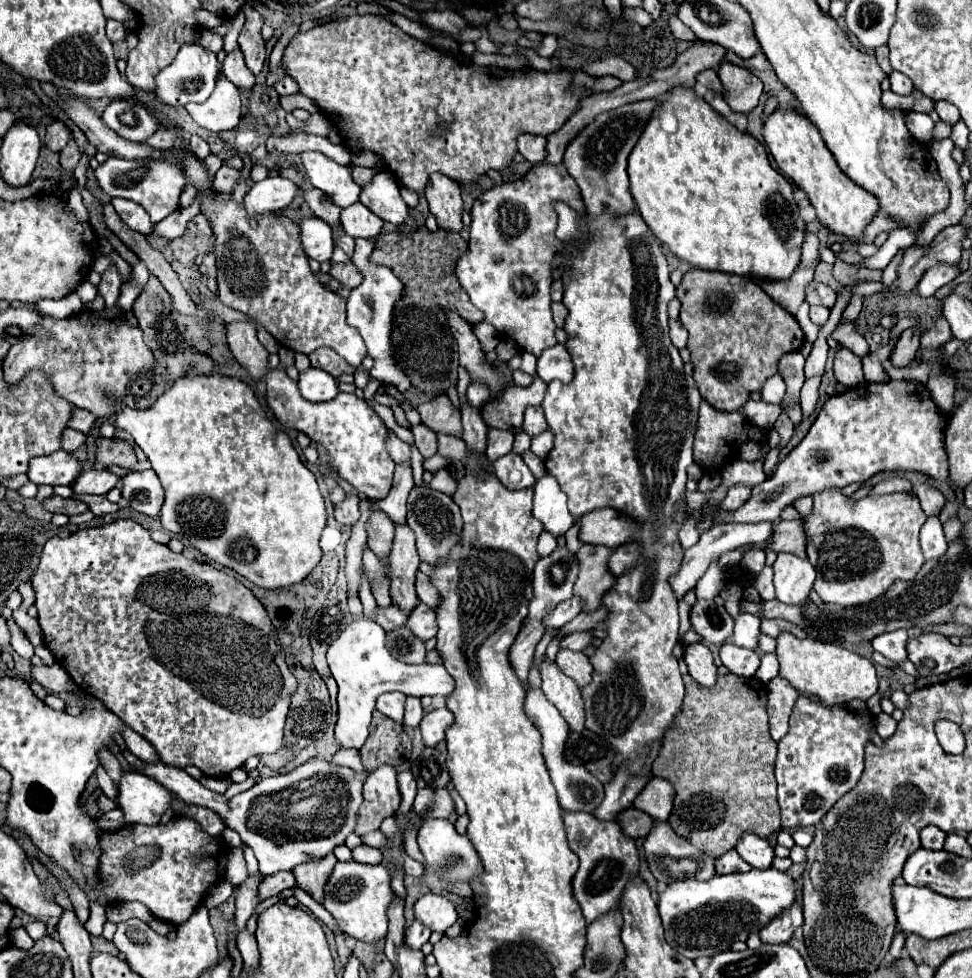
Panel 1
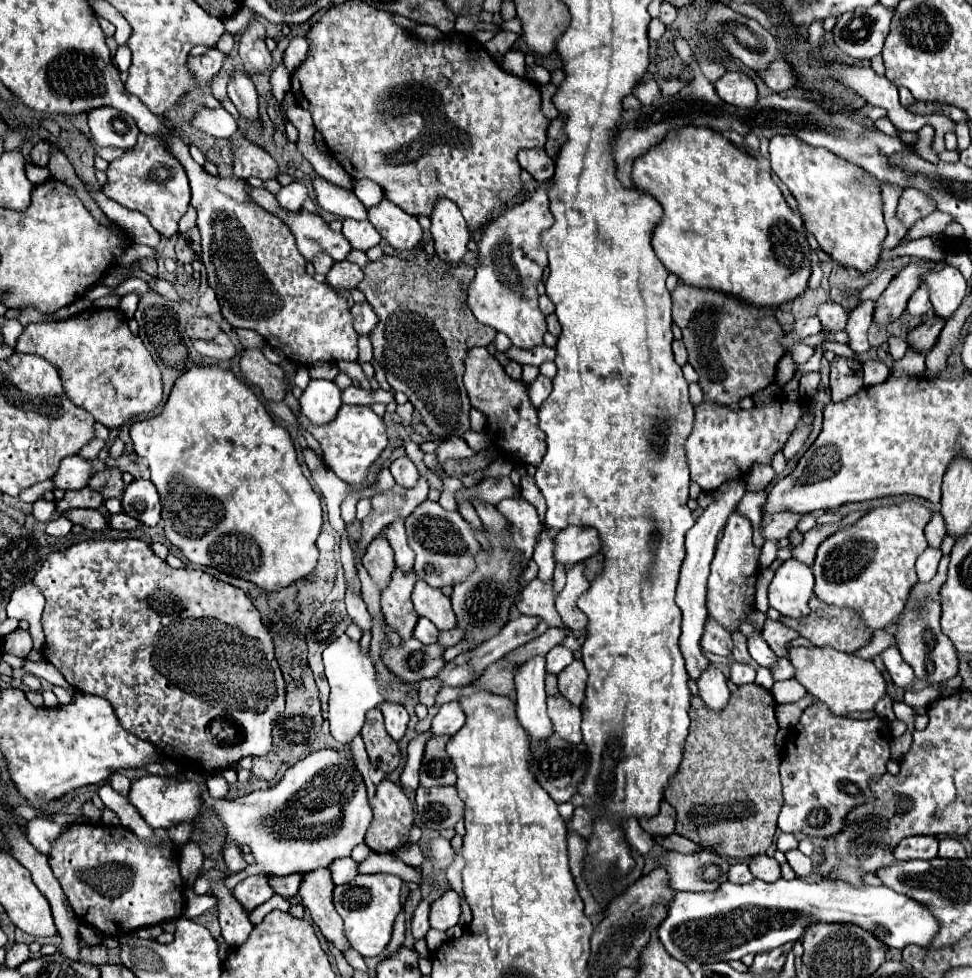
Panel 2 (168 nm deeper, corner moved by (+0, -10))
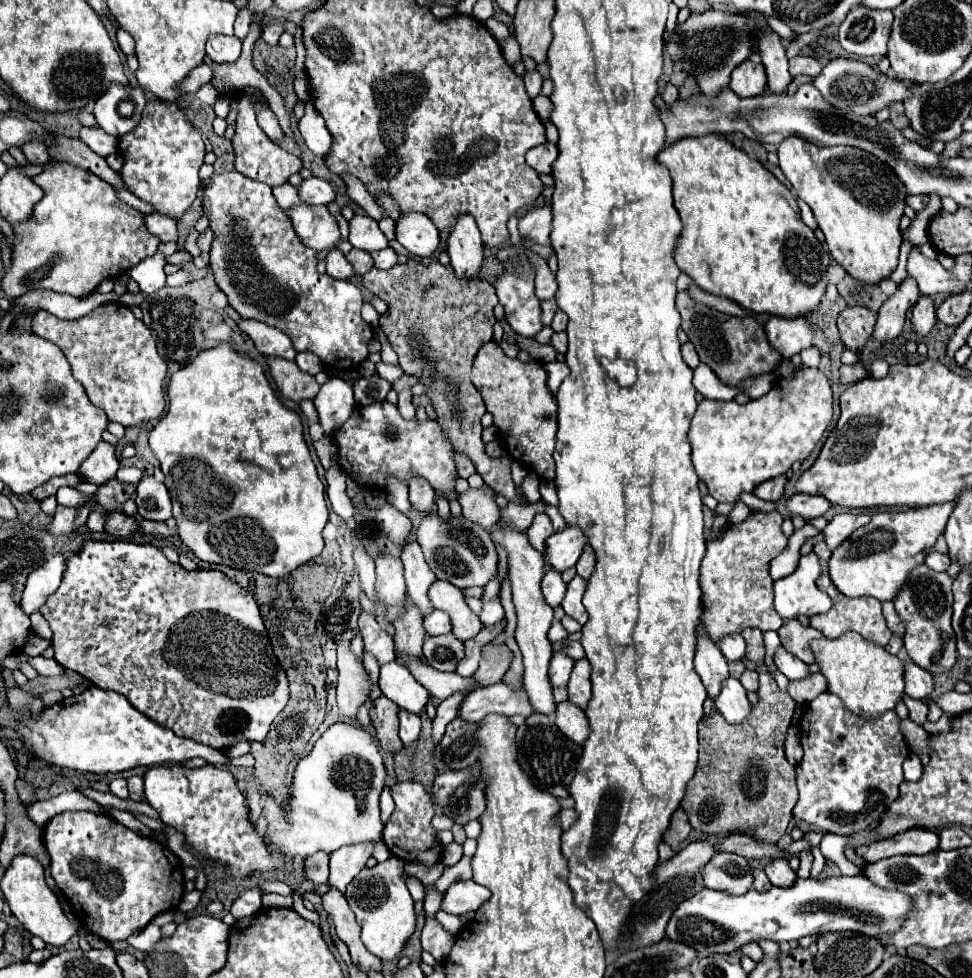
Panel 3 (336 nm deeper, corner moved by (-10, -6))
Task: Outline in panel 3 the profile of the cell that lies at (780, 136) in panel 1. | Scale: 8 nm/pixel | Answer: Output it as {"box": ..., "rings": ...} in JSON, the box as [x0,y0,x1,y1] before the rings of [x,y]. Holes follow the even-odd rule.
{"box":[778,137,906,285],"rings":[[[788,137],[784,143],[780,143],[778,165],[786,175],[786,179],[792,183],[792,187],[796,189],[798,197],[810,205],[814,219],[826,237],[826,245],[834,261],[840,263],[848,271],[848,275],[852,275],[862,283],[876,285],[882,279],[888,279],[898,265],[898,251],[902,243],[902,233],[898,223],[900,217],[904,215],[906,195],[898,175],[894,171],[890,175],[890,167],[886,163],[880,163],[880,159],[856,147],[836,145],[820,149],[798,137]]]}

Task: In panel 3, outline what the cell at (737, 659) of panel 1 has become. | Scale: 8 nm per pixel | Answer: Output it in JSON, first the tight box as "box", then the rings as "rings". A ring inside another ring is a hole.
{"box":[740,669,758,691],"rings":[[[746,669],[746,671],[742,673],[742,677],[740,677],[740,683],[744,685],[746,691],[758,691],[758,673]]]}

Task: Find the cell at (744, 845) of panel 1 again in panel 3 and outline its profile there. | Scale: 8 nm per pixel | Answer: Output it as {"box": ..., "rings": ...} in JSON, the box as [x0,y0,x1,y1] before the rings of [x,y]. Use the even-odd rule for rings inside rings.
{"box":[764,859,796,887],"rings":[[[786,859],[770,861],[770,865],[766,865],[764,871],[766,871],[770,883],[778,885],[778,887],[788,887],[788,885],[792,885],[796,881],[796,873],[790,869]]]}

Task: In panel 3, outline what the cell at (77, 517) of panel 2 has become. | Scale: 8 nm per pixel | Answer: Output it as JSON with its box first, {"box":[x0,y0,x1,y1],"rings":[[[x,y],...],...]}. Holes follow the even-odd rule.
{"box":[106,511,140,537],"rings":[[[114,511],[114,513],[106,513],[108,515],[108,521],[106,521],[106,531],[114,537],[128,537],[136,531],[140,531],[140,525],[136,519],[120,513],[120,511]]]}

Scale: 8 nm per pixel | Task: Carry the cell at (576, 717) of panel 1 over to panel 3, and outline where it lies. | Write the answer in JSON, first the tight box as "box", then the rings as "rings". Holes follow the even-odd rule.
{"box":[556,701,590,745],"rings":[[[564,701],[556,707],[556,727],[574,743],[582,745],[590,733],[590,725],[588,719],[584,715],[584,711],[576,705],[572,705],[570,701]]]}

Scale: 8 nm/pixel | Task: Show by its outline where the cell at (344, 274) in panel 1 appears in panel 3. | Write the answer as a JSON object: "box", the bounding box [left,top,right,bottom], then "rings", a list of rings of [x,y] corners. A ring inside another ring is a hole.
{"box":[346,249,374,275],"rings":[[[352,249],[352,251],[346,255],[346,259],[352,263],[352,267],[354,267],[354,271],[356,271],[358,275],[364,275],[364,273],[368,273],[368,271],[374,267],[374,261],[372,261],[370,253],[366,253],[366,251],[362,251],[362,249]]]}

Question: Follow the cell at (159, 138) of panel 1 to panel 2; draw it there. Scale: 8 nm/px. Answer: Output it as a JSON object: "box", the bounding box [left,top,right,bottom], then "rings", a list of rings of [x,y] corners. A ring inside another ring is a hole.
{"box":[94,145,126,161],"rings":[[[94,145],[94,149],[96,149],[96,155],[100,155],[102,159],[106,159],[106,161],[114,161],[114,159],[118,159],[118,157],[122,157],[126,151],[124,149],[116,149],[116,147],[104,147],[104,149],[98,149],[96,145]]]}

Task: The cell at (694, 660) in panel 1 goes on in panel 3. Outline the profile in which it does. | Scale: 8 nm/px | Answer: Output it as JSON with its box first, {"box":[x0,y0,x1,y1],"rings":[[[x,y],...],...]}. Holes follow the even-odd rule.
{"box":[714,677,750,725],"rings":[[[728,677],[726,683],[722,685],[722,691],[718,695],[718,699],[714,701],[718,713],[732,725],[742,723],[748,713],[750,713],[750,701],[746,697],[746,691],[742,687],[742,683],[734,677]]]}

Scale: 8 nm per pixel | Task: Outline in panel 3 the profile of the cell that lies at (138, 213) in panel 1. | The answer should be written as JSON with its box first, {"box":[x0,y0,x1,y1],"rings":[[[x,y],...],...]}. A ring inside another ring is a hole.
{"box":[146,215,178,241],"rings":[[[146,215],[146,229],[154,235],[160,237],[160,241],[176,241],[178,231],[176,231],[176,221],[174,219],[164,219],[164,215]]]}

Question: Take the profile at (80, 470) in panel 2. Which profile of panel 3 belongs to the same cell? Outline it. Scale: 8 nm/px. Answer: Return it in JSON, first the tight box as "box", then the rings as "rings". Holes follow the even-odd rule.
{"box":[78,441,120,485],"rings":[[[100,441],[98,447],[92,451],[92,455],[78,469],[78,475],[84,481],[104,485],[106,481],[110,481],[116,475],[118,467],[120,467],[120,463],[118,463],[114,445],[108,445],[104,441]]]}

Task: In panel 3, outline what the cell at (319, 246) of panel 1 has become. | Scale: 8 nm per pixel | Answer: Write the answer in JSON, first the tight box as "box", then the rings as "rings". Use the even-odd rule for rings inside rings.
{"box":[326,249,356,279],"rings":[[[334,249],[334,251],[328,253],[328,257],[326,257],[326,273],[330,277],[334,277],[334,279],[350,279],[350,277],[356,275],[354,269],[352,269],[352,265],[344,257],[344,253],[338,251],[338,249]]]}

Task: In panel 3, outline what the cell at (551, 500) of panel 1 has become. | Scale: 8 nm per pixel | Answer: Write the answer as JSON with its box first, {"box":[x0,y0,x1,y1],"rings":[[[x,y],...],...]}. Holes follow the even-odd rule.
{"box":[542,569,566,609],"rings":[[[550,569],[544,575],[544,579],[542,579],[542,593],[544,593],[544,599],[546,599],[546,603],[550,607],[556,609],[562,603],[564,593],[566,593],[566,583],[562,581],[562,577],[560,577],[558,571]]]}

